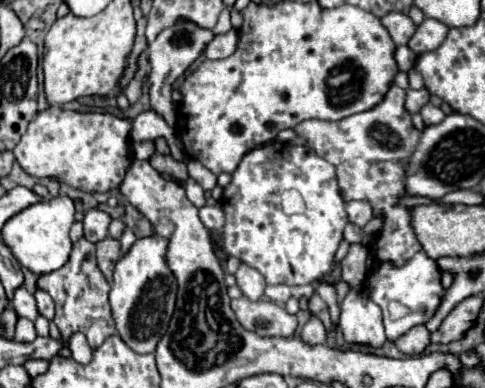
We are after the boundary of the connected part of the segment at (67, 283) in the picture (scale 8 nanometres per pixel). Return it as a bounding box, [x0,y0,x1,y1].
[36,238,116,350]

